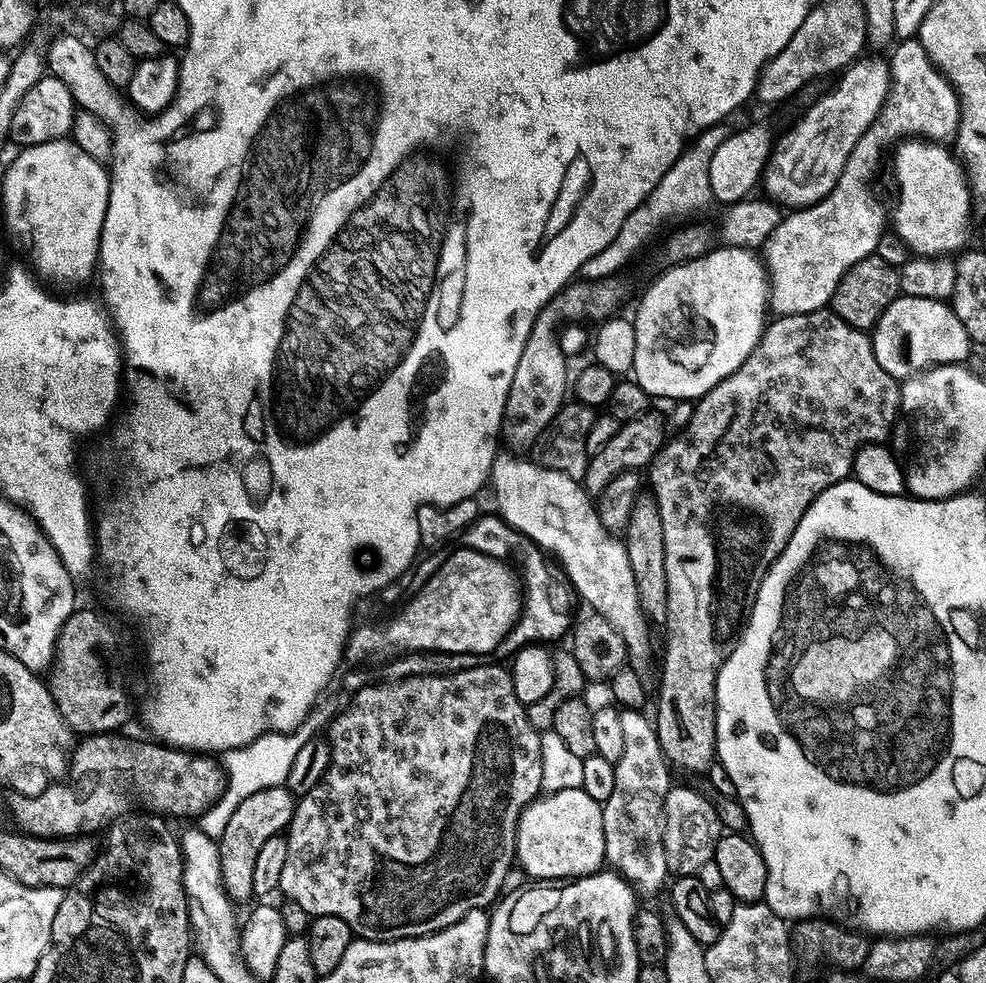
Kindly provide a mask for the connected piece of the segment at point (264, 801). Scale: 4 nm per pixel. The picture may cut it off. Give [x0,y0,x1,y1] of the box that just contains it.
[220,785,296,900]

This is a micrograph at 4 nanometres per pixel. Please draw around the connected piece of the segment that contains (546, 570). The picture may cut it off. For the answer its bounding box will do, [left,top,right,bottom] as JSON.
[494,554,575,660]

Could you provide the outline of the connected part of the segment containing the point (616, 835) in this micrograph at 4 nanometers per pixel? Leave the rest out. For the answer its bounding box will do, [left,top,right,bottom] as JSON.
[601,710,670,898]

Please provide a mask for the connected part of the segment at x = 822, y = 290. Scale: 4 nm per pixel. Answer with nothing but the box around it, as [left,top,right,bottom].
[762,39,960,316]

